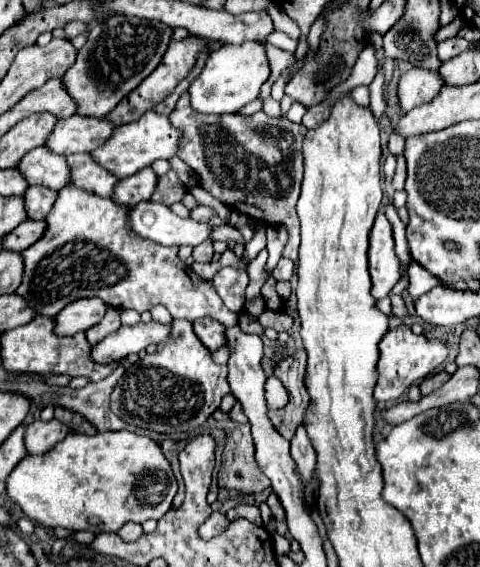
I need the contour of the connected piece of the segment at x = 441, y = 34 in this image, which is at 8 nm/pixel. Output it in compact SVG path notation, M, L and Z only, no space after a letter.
M457 16L452 22L439 28L435 35L435 41L440 43L441 41L456 36L463 25L463 18L461 16Z

